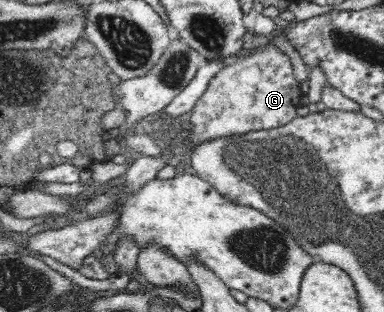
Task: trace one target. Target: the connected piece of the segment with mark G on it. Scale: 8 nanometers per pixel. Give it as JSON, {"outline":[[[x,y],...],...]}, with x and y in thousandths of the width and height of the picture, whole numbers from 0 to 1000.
{"outline":[[[695,144],[641,183],[628,183],[607,205],[578,218],[555,253],[542,263],[542,279],[529,308],[508,330],[497,353],[492,417],[492,474],[513,468],[518,455],[578,442],[612,429],[641,429],[664,417],[703,417],[724,404],[742,404],[773,378],[773,346],[786,340],[781,266],[763,247],[758,196],[716,144]]]}

